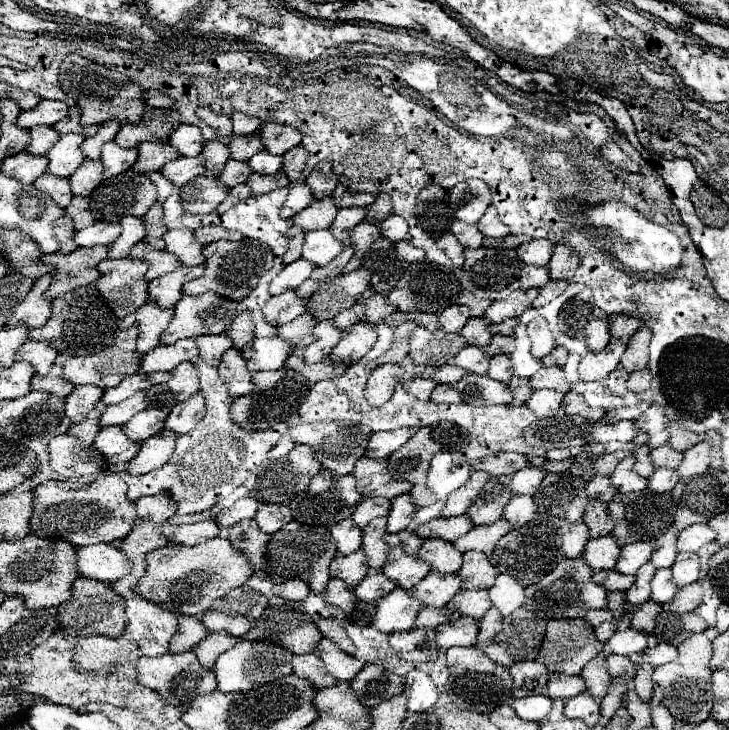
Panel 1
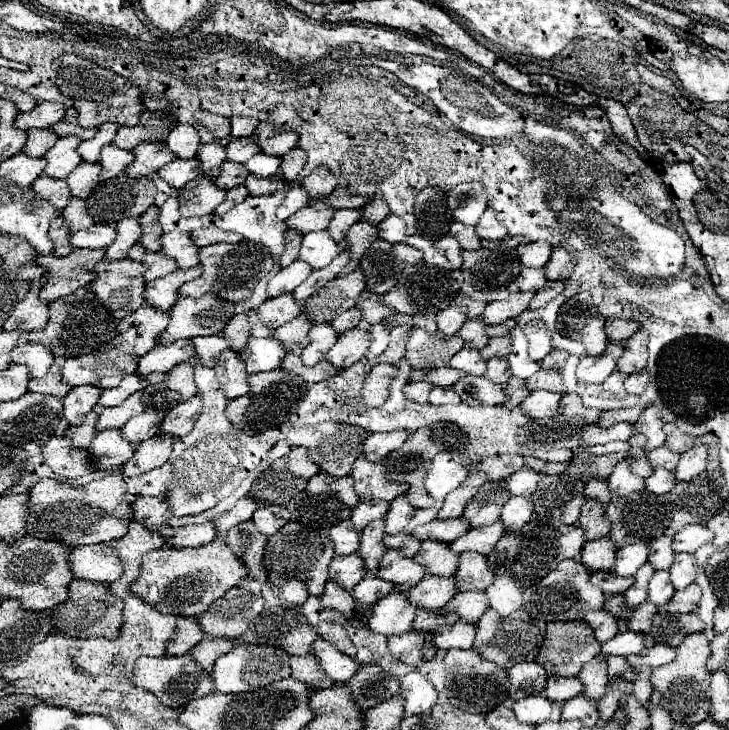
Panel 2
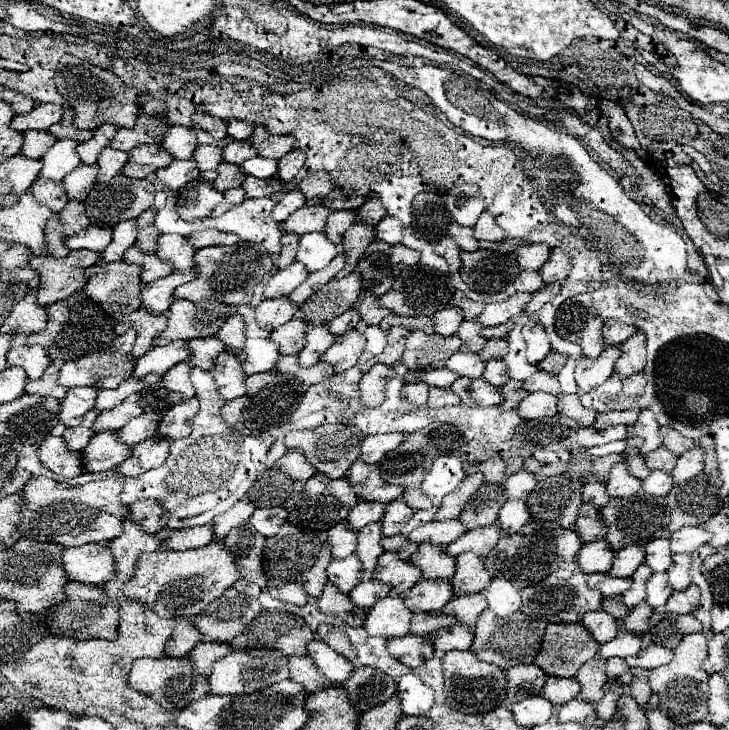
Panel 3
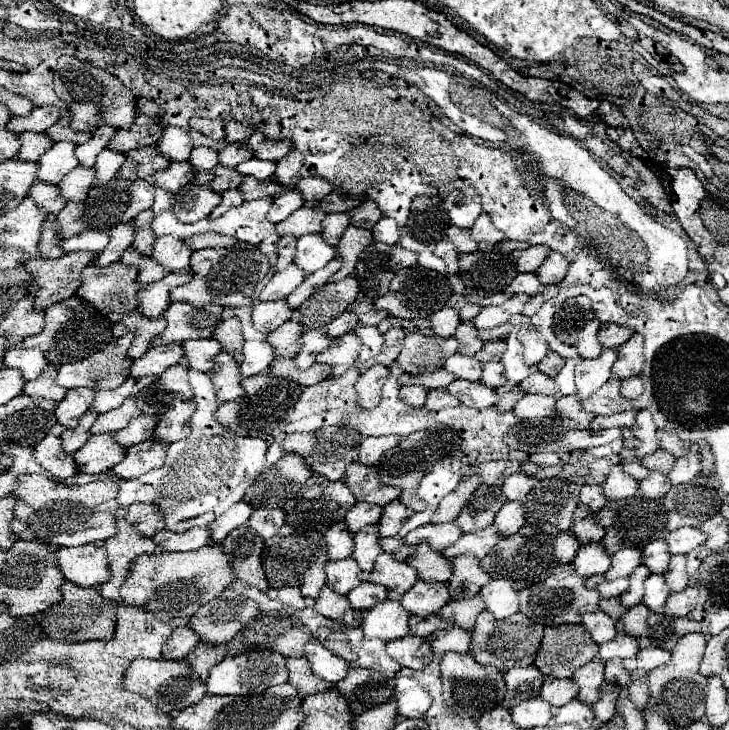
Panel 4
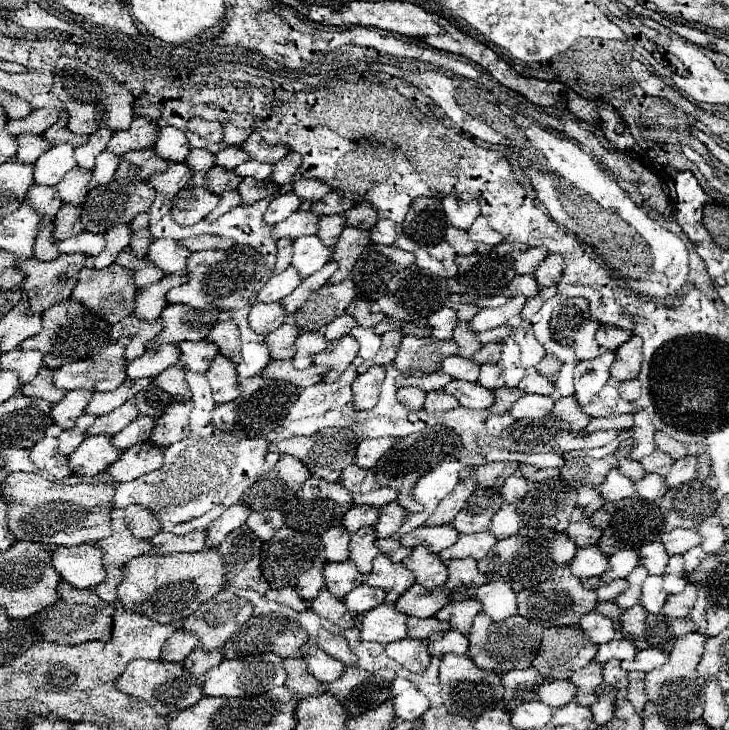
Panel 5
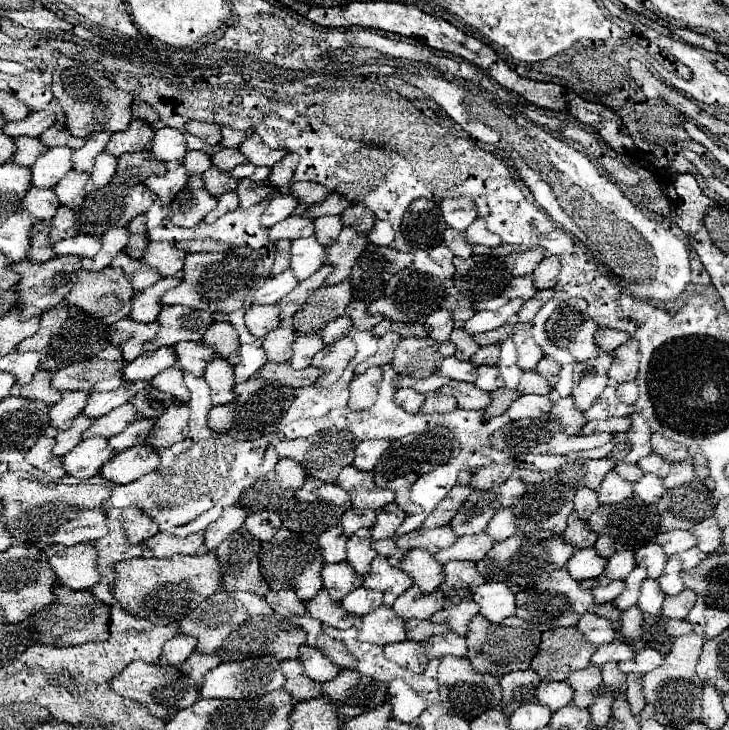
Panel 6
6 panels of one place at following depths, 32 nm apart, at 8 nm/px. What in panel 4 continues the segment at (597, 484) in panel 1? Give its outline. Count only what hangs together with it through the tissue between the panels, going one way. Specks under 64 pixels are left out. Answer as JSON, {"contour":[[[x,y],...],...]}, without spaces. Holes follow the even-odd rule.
{"contour":[[[582,486],[580,490],[580,504],[584,504],[576,509],[574,513],[574,520],[584,518],[590,512],[598,512],[604,504],[606,498],[602,494],[600,486]]]}

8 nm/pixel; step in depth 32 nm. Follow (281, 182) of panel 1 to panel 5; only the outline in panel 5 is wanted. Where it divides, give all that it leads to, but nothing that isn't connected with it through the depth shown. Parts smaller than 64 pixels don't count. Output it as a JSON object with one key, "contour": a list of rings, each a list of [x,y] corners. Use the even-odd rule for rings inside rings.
{"contour":[[[244,178],[240,184],[238,184],[238,194],[242,198],[242,204],[254,204],[256,200],[262,200],[262,198],[270,198],[278,192],[278,186],[272,184],[270,180],[264,180],[264,182],[258,182],[258,180],[252,180],[252,178]]]}

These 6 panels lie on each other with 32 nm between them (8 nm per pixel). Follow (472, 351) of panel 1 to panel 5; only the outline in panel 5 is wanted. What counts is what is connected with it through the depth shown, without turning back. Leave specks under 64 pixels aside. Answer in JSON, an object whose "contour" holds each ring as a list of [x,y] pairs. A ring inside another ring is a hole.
{"contour":[[[450,356],[442,364],[442,372],[450,374],[456,380],[466,380],[466,382],[476,382],[478,380],[478,370],[480,366],[474,360],[460,358],[460,356]]]}

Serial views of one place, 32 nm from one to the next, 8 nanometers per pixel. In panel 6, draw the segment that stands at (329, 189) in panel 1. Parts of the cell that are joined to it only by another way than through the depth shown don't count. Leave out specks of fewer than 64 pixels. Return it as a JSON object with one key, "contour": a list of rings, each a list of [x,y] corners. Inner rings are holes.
{"contour":[[[294,182],[290,186],[290,194],[298,198],[300,204],[314,204],[320,202],[328,196],[328,188],[324,188],[322,184],[314,184],[314,182]]]}

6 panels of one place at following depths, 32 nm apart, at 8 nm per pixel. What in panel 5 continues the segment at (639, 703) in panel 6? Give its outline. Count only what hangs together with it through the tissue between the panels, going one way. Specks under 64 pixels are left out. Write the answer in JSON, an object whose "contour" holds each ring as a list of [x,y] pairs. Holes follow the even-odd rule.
{"contour":[[[630,672],[628,680],[630,680],[630,684],[628,684],[628,700],[636,708],[636,712],[640,714],[644,704],[648,702],[646,694],[644,694],[644,674],[642,672]]]}

